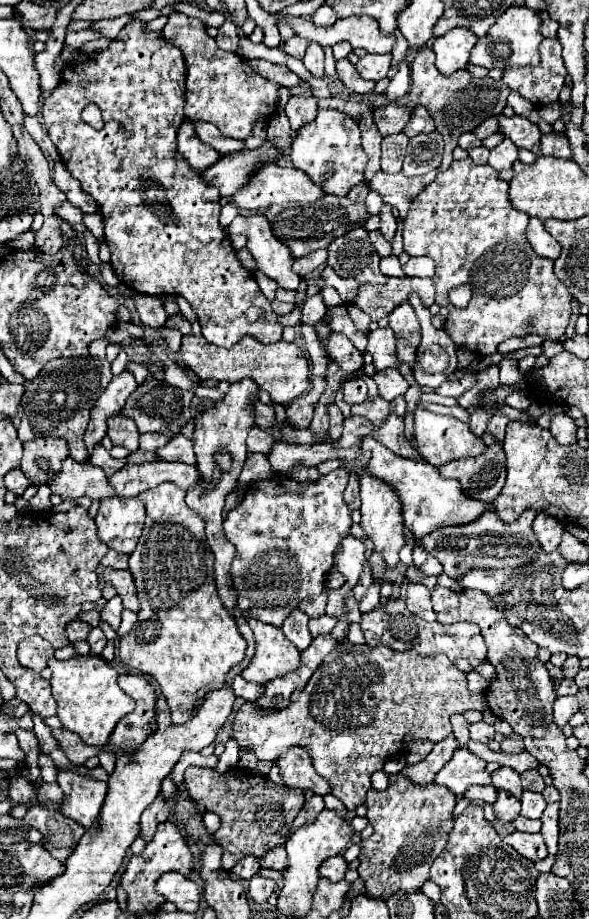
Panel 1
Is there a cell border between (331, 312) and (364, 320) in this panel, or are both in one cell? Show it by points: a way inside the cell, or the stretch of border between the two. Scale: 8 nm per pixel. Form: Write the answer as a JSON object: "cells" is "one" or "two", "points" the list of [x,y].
{"cells":"two","points":[[347,304],[348,313],[350,314],[350,317],[352,318],[354,325],[357,326],[357,330],[359,332],[362,332],[364,335],[367,335]]}

